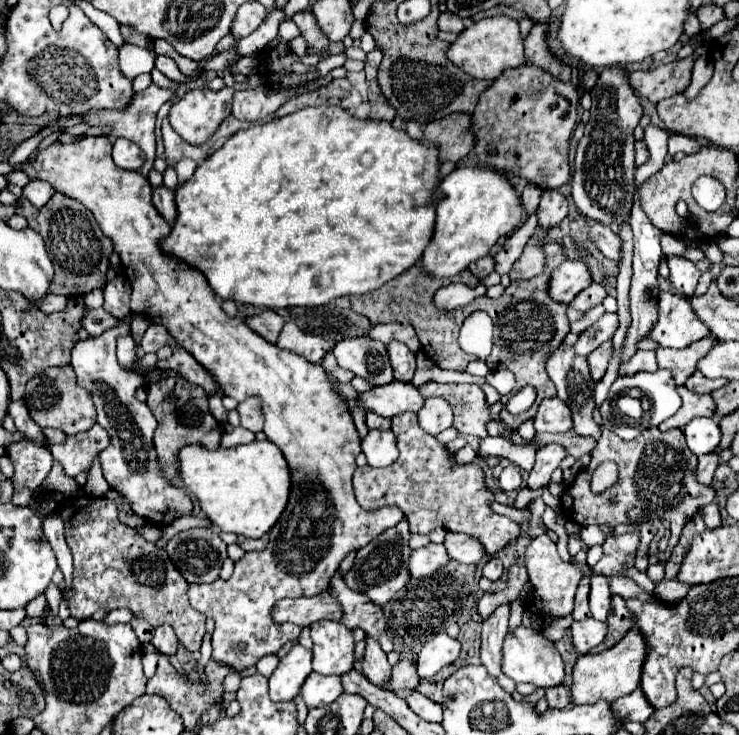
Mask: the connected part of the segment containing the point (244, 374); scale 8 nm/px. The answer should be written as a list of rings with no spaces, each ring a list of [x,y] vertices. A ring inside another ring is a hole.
[[[86,136],[84,140],[80,140],[80,142],[76,142],[76,144],[56,144],[56,142],[54,142],[54,144],[48,146],[46,150],[42,150],[42,152],[38,154],[38,160],[36,160],[34,164],[28,164],[28,166],[24,168],[24,172],[26,172],[32,180],[46,180],[46,182],[50,182],[58,192],[66,194],[68,198],[74,198],[74,200],[82,202],[82,204],[94,214],[98,226],[102,228],[102,232],[104,232],[106,236],[110,236],[110,240],[114,242],[114,250],[116,250],[116,252],[120,254],[120,258],[122,258],[124,274],[126,274],[126,278],[128,278],[130,284],[132,284],[132,304],[130,304],[130,306],[132,306],[132,310],[134,310],[136,314],[144,314],[148,320],[158,320],[158,322],[152,322],[152,324],[162,324],[162,326],[166,326],[168,332],[170,332],[170,336],[172,336],[182,348],[186,348],[186,350],[198,360],[200,366],[204,366],[204,368],[214,376],[214,380],[218,382],[218,386],[222,388],[222,392],[224,392],[226,396],[230,396],[230,398],[234,398],[234,400],[246,400],[246,398],[250,398],[250,396],[258,396],[258,398],[260,398],[260,410],[262,410],[262,414],[264,414],[264,434],[268,436],[270,442],[274,442],[274,444],[282,450],[282,454],[286,456],[286,460],[288,460],[288,464],[290,464],[290,470],[292,470],[292,494],[290,494],[288,506],[286,506],[286,510],[282,512],[282,516],[280,516],[280,520],[276,522],[276,526],[270,530],[270,542],[268,542],[266,550],[262,550],[262,552],[246,552],[244,558],[236,562],[236,568],[234,568],[234,574],[232,574],[230,580],[218,578],[218,580],[214,580],[212,584],[192,584],[190,590],[188,590],[190,604],[192,604],[198,612],[204,612],[208,618],[214,618],[214,620],[216,620],[216,628],[214,628],[214,636],[212,636],[212,646],[214,646],[212,656],[214,656],[214,660],[224,662],[224,664],[230,664],[230,666],[234,666],[236,670],[244,670],[244,668],[248,668],[248,666],[254,666],[262,656],[278,654],[278,650],[280,650],[284,644],[297,640],[302,630],[299,626],[292,623],[278,624],[274,622],[274,620],[272,620],[272,606],[274,606],[278,600],[282,600],[282,598],[316,596],[318,592],[326,590],[328,584],[330,584],[330,578],[332,578],[334,572],[338,570],[338,564],[344,560],[344,556],[348,556],[348,554],[354,552],[354,550],[360,550],[360,548],[366,546],[370,540],[374,540],[374,536],[378,536],[380,532],[384,532],[387,529],[396,526],[396,524],[404,518],[404,515],[397,506],[385,506],[382,510],[378,510],[378,512],[366,512],[366,510],[358,504],[354,495],[354,490],[352,490],[352,474],[354,474],[354,471],[357,468],[356,457],[361,453],[360,438],[358,432],[356,432],[356,426],[354,426],[354,422],[352,422],[350,408],[346,406],[346,398],[344,398],[342,394],[336,392],[336,380],[334,380],[320,364],[312,364],[312,362],[308,362],[308,360],[306,360],[304,356],[300,356],[300,354],[294,354],[294,352],[290,352],[290,350],[282,350],[282,348],[278,348],[276,344],[266,342],[262,336],[258,336],[258,334],[254,334],[250,328],[246,328],[246,324],[244,324],[242,318],[238,318],[238,316],[228,316],[228,314],[220,308],[220,304],[218,304],[218,300],[216,300],[216,296],[214,296],[214,292],[212,292],[208,280],[202,276],[202,272],[196,270],[196,268],[192,268],[192,266],[182,264],[182,260],[178,260],[178,258],[166,254],[166,252],[160,248],[160,240],[166,238],[166,236],[170,234],[172,228],[170,228],[170,224],[166,224],[166,220],[158,214],[158,210],[156,210],[154,204],[152,204],[152,186],[150,186],[148,178],[142,176],[140,172],[128,172],[128,170],[122,170],[122,168],[118,168],[118,166],[112,162],[112,142],[110,142],[108,138],[104,138],[104,136]]]

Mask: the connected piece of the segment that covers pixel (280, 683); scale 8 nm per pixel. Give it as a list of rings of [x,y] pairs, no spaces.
[[[294,644],[292,650],[280,660],[274,674],[270,676],[270,700],[272,702],[292,700],[300,692],[310,672],[312,672],[312,650]]]

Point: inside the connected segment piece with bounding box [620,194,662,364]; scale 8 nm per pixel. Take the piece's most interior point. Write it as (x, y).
(644, 291)

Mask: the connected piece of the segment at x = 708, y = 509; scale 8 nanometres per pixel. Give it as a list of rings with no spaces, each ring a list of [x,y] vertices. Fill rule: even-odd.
[[[710,502],[710,504],[702,506],[700,512],[702,512],[702,518],[704,518],[704,522],[706,522],[708,528],[718,528],[722,524],[720,522],[720,510],[718,510],[716,502]]]

